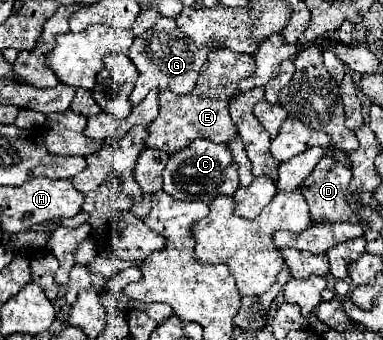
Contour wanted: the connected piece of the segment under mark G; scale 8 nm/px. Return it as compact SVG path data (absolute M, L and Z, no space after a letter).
M160 17L158 23L150 29L146 29L142 35L138 35L128 51L130 61L136 65L138 69L138 81L134 87L134 93L130 95L130 101L134 101L134 105L138 105L152 89L170 89L178 95L186 95L194 89L200 67L204 65L206 57L210 51L214 51L216 45L204 45L204 47L196 47L190 39L186 39L186 35L182 35L182 31L178 29L178 25L172 19Z

